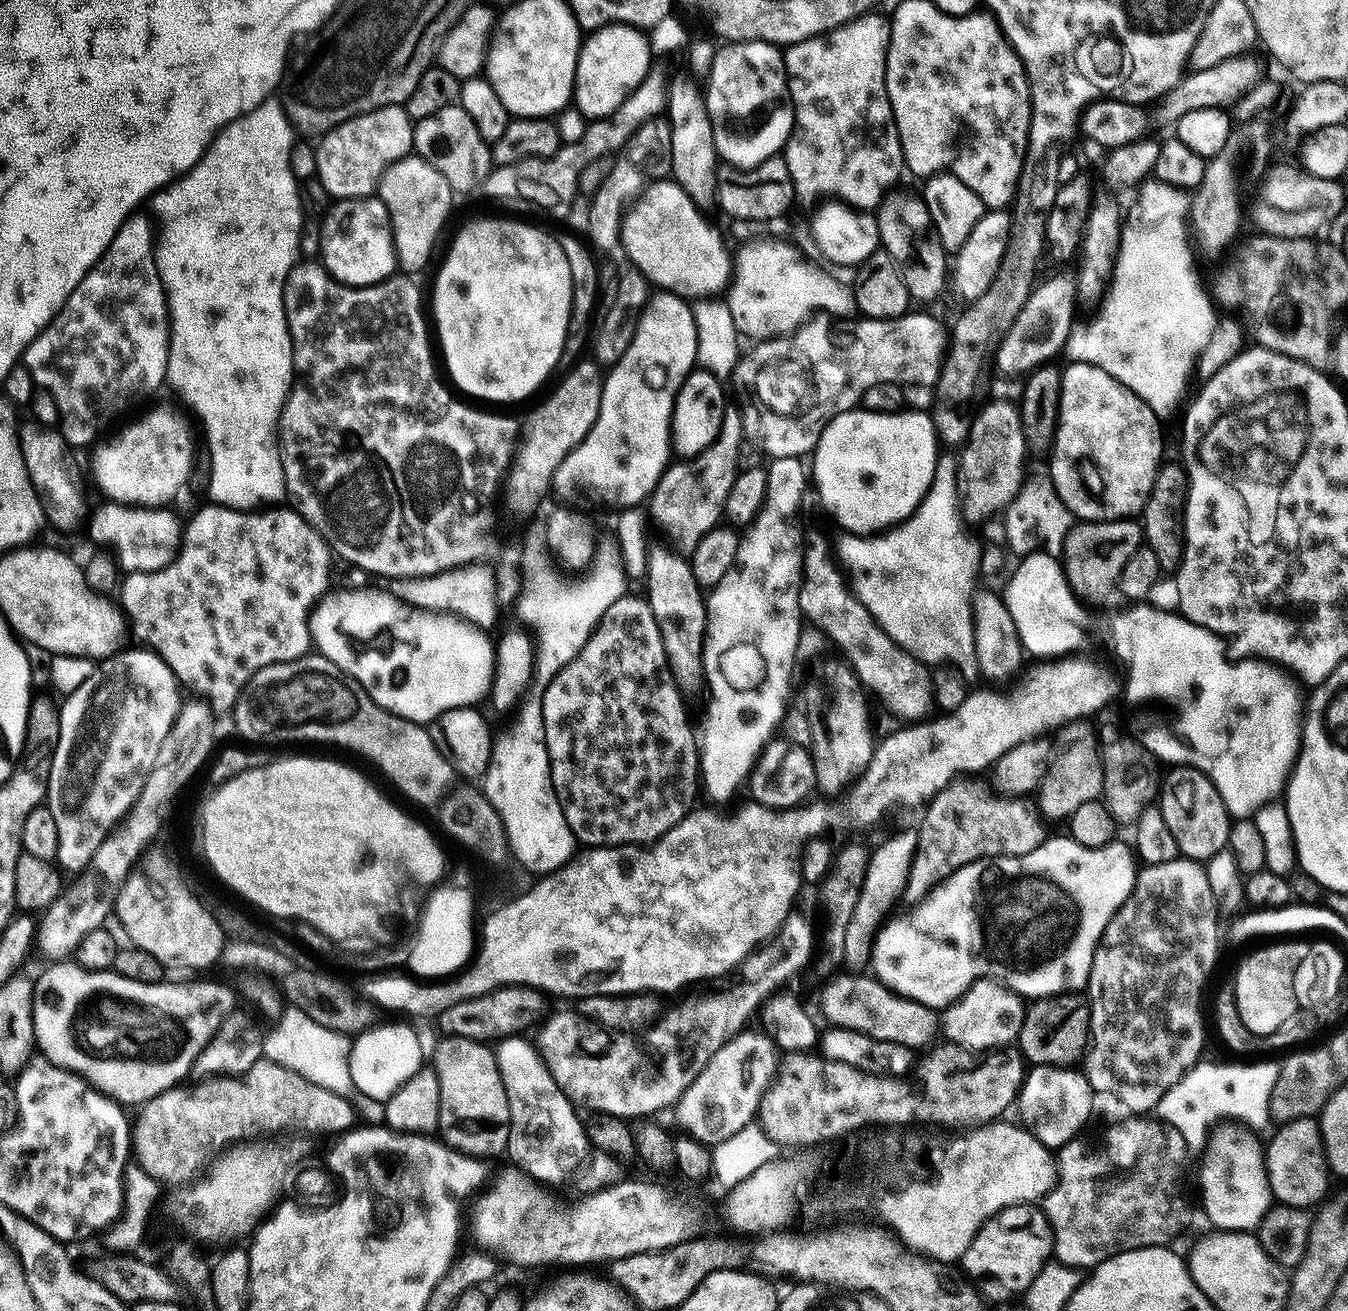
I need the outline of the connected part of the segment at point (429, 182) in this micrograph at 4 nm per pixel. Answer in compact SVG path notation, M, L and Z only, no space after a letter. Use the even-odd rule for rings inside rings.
M409 154L394 162L382 174L378 198L386 206L392 223L392 245L396 248L396 262L404 274L420 272L432 260L436 239L448 220L454 193L450 182L422 157Z

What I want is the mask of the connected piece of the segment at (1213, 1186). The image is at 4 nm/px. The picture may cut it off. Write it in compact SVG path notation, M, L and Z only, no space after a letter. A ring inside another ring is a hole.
M1220 1122L1209 1131L1203 1149L1204 1165L1200 1168L1200 1196L1204 1199L1204 1212L1211 1227L1226 1232L1252 1232L1259 1229L1262 1218L1273 1207L1274 1197L1268 1181L1266 1148L1253 1129L1239 1122Z

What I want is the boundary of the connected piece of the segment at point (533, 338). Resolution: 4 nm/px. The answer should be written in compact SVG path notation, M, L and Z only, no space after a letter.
M484 216L481 220L472 220L456 237L452 240L452 245L448 248L448 257L444 260L444 265L440 268L440 273L436 276L436 285L432 288L432 312L436 315L436 328L434 324L434 332L440 335L440 348L444 351L444 364L448 367L448 372L452 375L451 383L461 388L465 392L463 395L477 396L480 400L493 400L496 404L508 404L511 400L524 400L527 396L532 396L544 384L544 379L551 374L556 368L556 363L560 360L560 355L563 354L564 348L568 344L568 319L570 318L570 310L572 309L572 283L570 282L570 265L566 262L566 254L562 254L562 246L559 239L555 235L551 236L548 232L543 232L540 228L535 228L532 224L527 224L524 220L507 220L504 216Z

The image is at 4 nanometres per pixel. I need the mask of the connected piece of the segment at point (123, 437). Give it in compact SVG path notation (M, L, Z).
M152 408L148 413L145 414L141 420L136 420L133 424L128 424L125 426L121 432L116 432L113 434L109 440L101 439L99 443L95 445L96 453L92 456L92 476L96 479L96 484L105 492L107 499L109 501L115 502L117 504L122 504L125 506L164 506L169 502L167 500L172 500L180 492L180 487L188 480L188 475L192 472L192 459L196 456L196 444L192 441L192 428L188 425L188 420L179 412L176 408Z

